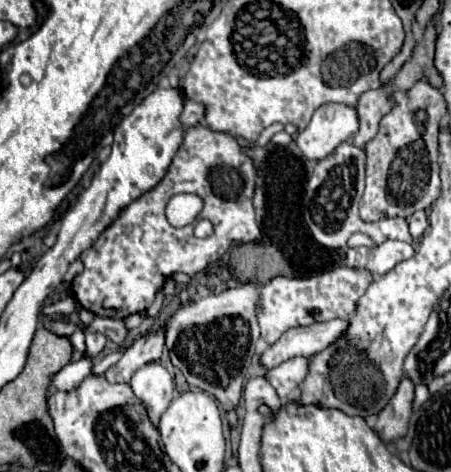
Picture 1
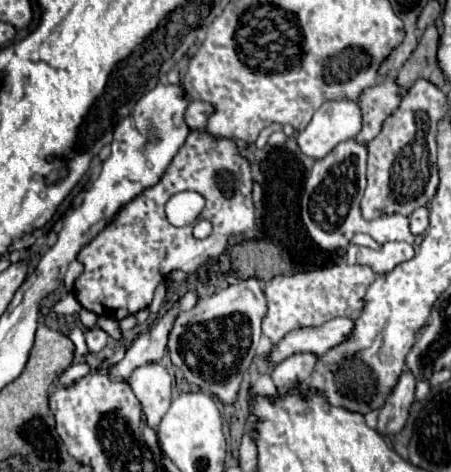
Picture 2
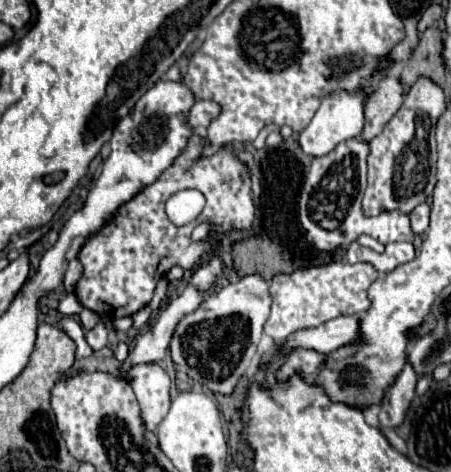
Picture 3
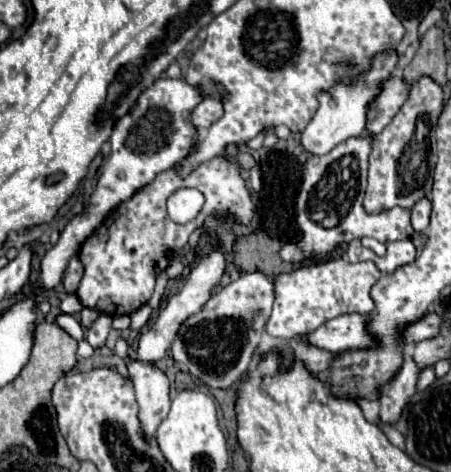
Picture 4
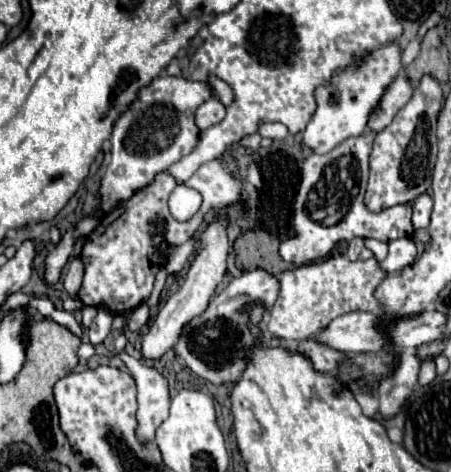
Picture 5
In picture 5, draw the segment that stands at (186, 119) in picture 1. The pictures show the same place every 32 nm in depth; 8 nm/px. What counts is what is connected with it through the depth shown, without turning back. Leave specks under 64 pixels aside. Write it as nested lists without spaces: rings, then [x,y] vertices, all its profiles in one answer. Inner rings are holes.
[[[212,96],[212,98],[208,98],[204,104],[198,106],[198,110],[196,110],[196,114],[194,114],[196,126],[198,126],[200,130],[208,130],[212,124],[218,124],[218,122],[224,118],[224,112],[226,112],[224,104],[222,104],[216,96]]]

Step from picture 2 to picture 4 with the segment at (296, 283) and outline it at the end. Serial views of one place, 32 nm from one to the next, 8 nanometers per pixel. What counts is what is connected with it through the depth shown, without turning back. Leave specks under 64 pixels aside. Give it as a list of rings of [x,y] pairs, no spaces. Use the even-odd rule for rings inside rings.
[[[344,258],[316,266],[304,266],[290,274],[274,276],[274,306],[264,330],[274,338],[296,338],[342,314],[368,314],[372,310],[370,288],[380,278],[372,262],[348,262]]]

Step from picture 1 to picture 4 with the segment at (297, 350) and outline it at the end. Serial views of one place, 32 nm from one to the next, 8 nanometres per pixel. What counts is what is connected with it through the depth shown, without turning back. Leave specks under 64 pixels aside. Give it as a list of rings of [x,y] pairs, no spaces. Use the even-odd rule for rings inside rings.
[[[362,314],[338,316],[336,320],[322,324],[314,332],[304,334],[300,338],[300,342],[316,346],[320,350],[328,350],[328,352],[370,348],[374,344],[374,340],[368,336],[364,324],[366,324],[366,316],[362,316]]]

